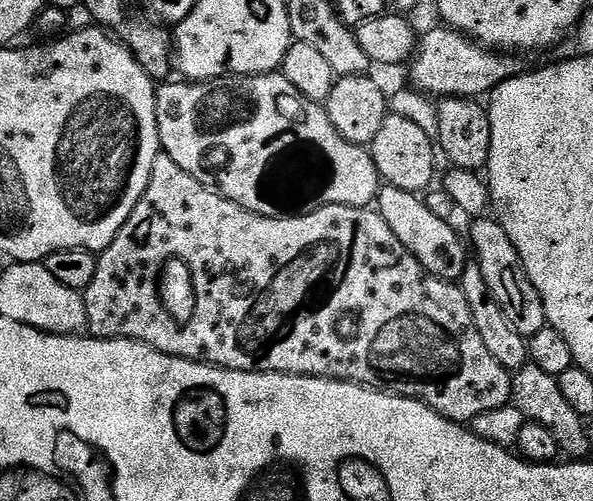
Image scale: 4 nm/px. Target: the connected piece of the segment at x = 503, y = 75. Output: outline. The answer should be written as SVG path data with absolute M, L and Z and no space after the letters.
M439 27L419 38L416 52L412 54L411 88L436 99L446 97L466 97L480 99L491 94L506 79L521 72L522 65L515 61L515 56L504 51L493 51L481 47L477 42L467 38L455 29Z

